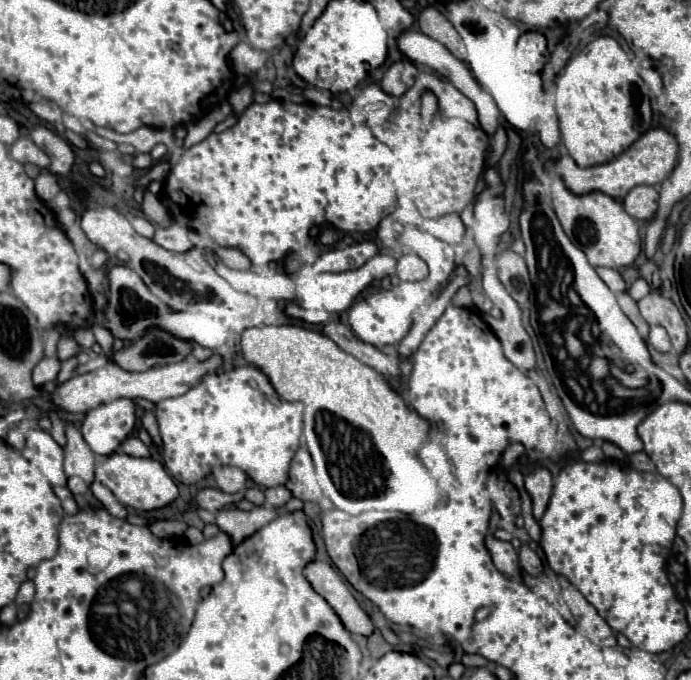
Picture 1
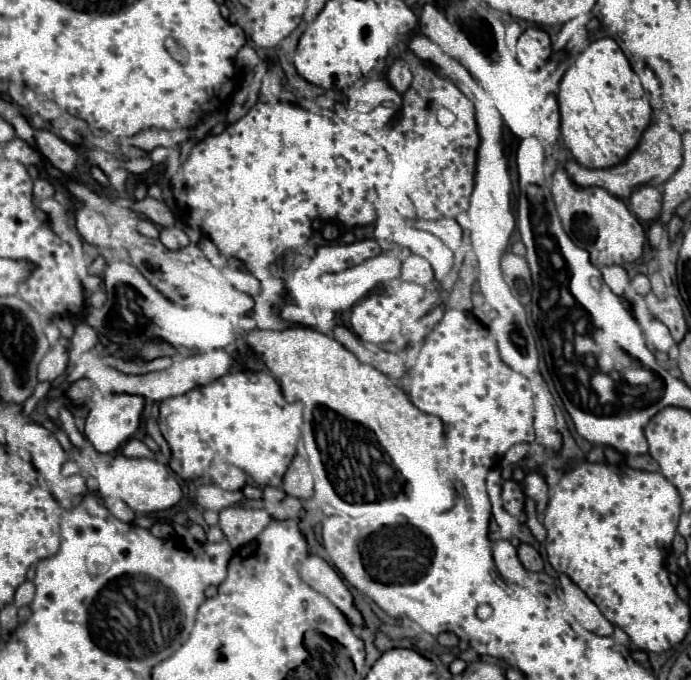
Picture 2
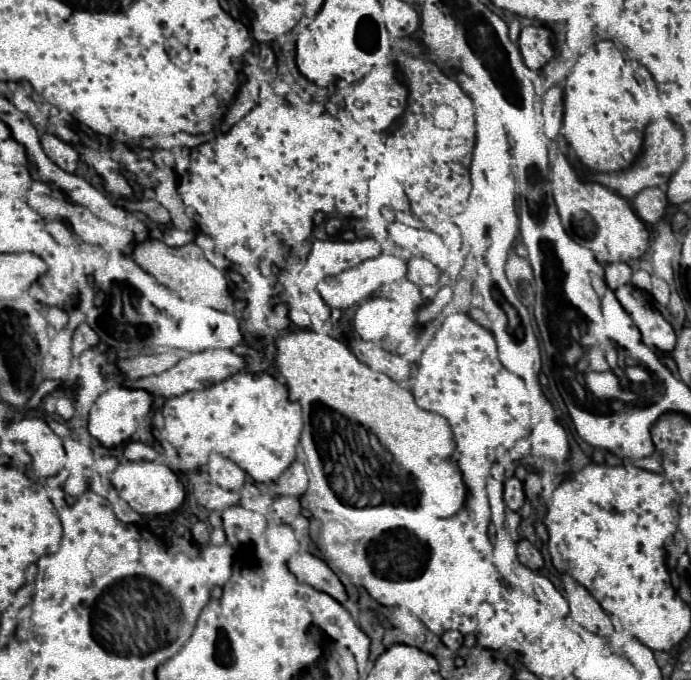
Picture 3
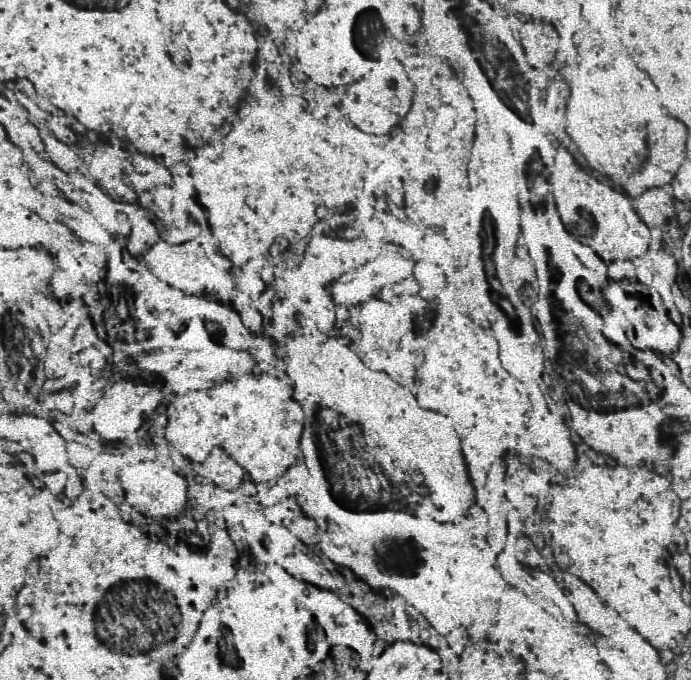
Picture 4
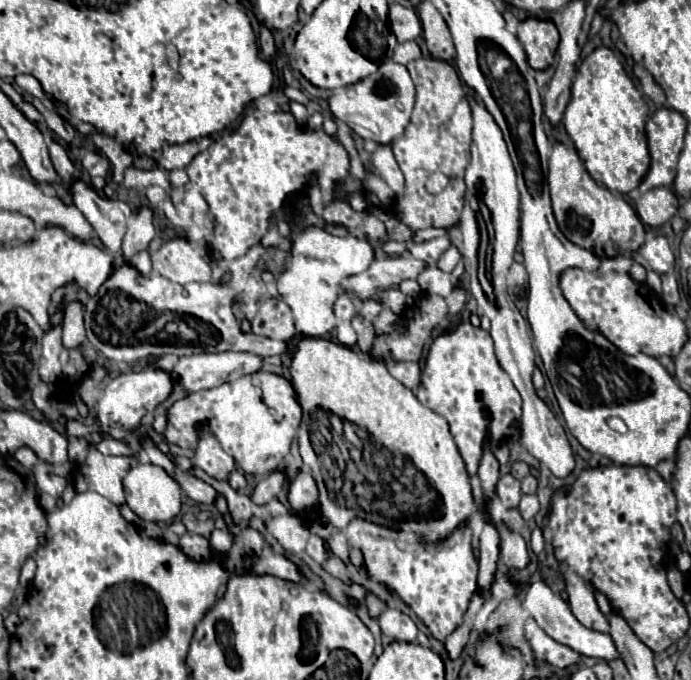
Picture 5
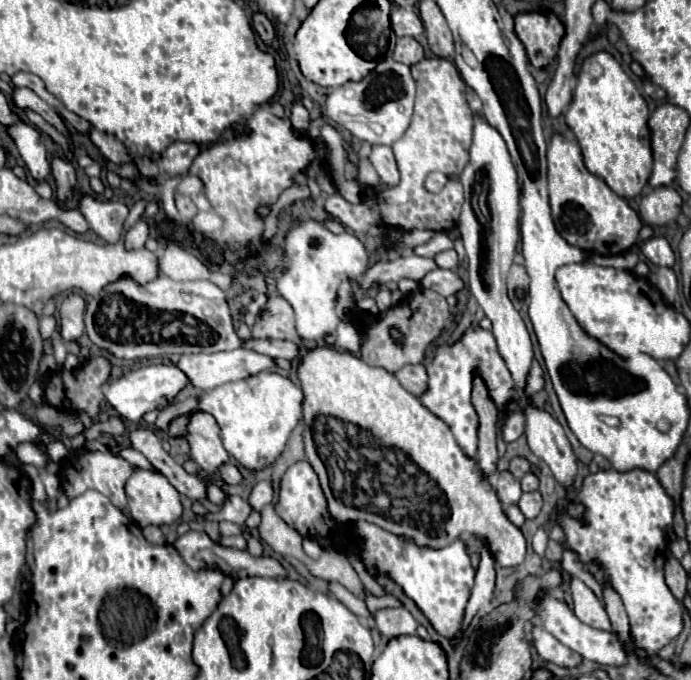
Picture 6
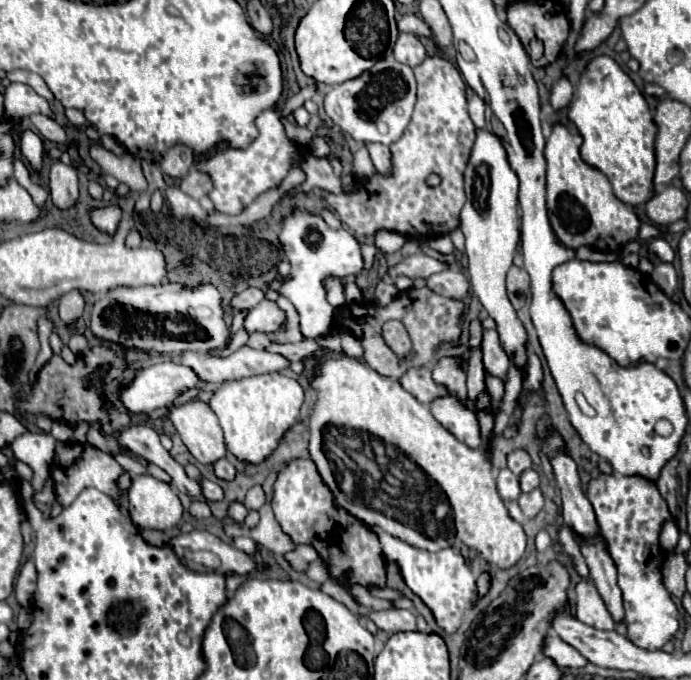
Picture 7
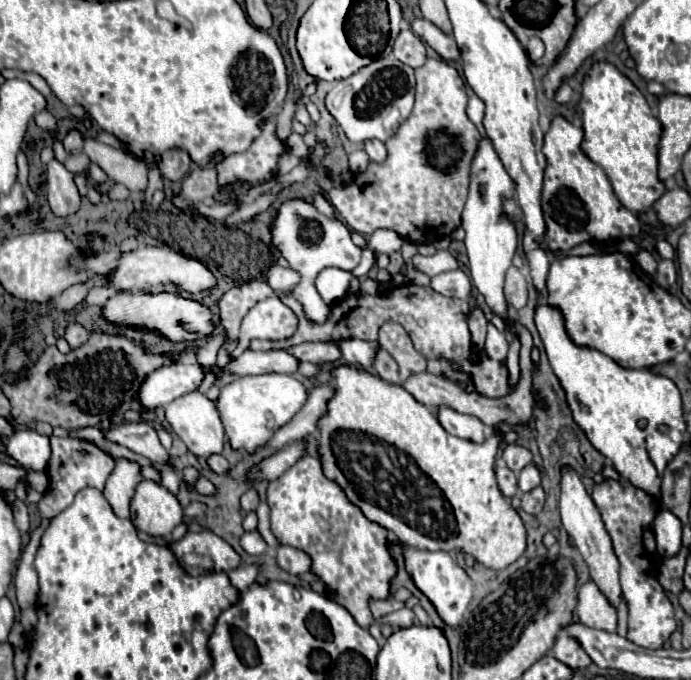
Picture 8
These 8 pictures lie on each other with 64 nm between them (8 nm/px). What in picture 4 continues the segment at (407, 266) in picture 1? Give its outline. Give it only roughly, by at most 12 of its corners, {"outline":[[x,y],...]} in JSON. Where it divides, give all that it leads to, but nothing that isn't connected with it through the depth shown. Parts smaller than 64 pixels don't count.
{"outline":[[416,262],[412,278],[422,288],[448,284],[442,270]]}

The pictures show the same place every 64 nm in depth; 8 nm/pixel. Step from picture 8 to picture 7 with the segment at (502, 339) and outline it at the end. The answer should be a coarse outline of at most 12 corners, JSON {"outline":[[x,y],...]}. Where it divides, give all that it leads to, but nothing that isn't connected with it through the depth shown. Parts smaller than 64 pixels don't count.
{"outline":[[494,330],[480,348],[486,374],[506,380],[510,364]]}

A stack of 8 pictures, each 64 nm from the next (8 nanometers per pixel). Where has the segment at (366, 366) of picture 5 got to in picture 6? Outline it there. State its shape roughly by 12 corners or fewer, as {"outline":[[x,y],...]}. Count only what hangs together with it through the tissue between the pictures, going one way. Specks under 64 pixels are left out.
{"outline":[[348,350],[302,356],[338,524],[524,562],[448,424]]}

